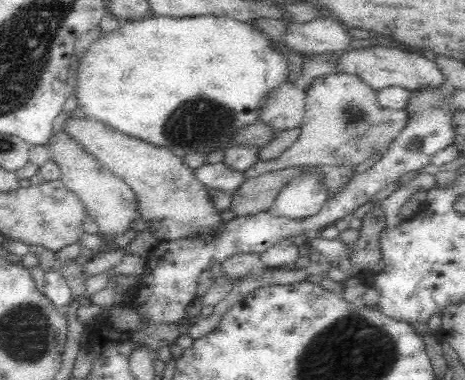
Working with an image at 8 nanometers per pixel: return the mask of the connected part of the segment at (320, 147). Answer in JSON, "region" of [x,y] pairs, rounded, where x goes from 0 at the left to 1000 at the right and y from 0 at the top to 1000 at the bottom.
{"region":[[[729,189],[688,200],[675,221],[658,237],[658,274],[649,321],[645,326],[645,363],[609,400],[598,416],[559,421],[527,447],[533,466],[604,445],[617,437],[647,432],[714,432],[714,434],[770,434],[785,426],[809,400],[826,403],[834,382],[869,342],[877,316],[886,311],[877,287],[843,289],[826,284],[811,261],[809,237],[787,221],[770,192]]]}

